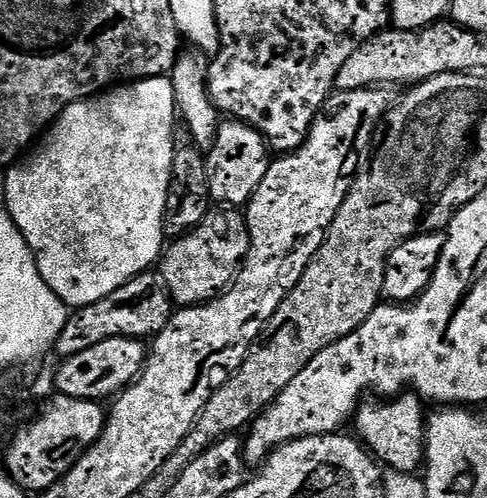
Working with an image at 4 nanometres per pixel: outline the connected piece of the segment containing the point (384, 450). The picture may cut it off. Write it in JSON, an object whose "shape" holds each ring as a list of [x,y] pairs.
{"shape":[[[405,392],[388,400],[369,399],[362,401],[355,413],[353,424],[357,426],[360,434],[358,434],[358,437],[392,471],[409,475],[416,473],[424,465],[425,456],[427,420],[425,413],[423,414],[423,407],[425,406],[421,398],[416,393]]]}

